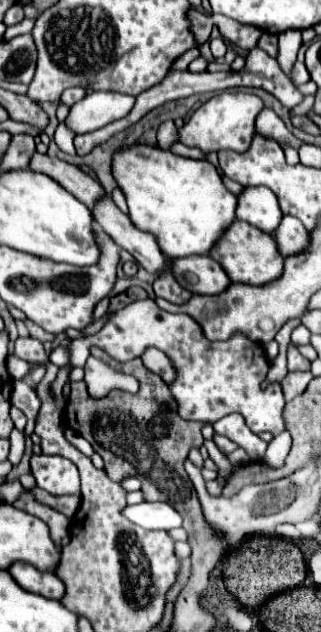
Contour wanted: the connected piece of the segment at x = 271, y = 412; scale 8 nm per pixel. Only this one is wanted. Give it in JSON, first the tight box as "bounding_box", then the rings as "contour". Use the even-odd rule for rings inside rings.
{"bounding_box":[67,300,285,436],"contour":[[[135,300],[125,308],[117,310],[107,324],[95,336],[85,336],[79,340],[71,340],[67,344],[69,364],[71,368],[83,366],[89,348],[99,346],[109,356],[119,362],[133,360],[133,354],[143,354],[145,348],[153,346],[171,356],[177,368],[177,380],[171,384],[171,392],[179,404],[179,416],[185,420],[199,422],[217,422],[219,418],[239,412],[247,426],[255,432],[271,432],[273,436],[285,430],[283,408],[285,398],[281,384],[269,384],[265,390],[259,388],[259,382],[265,380],[269,370],[269,362],[265,358],[263,346],[251,342],[249,338],[235,334],[225,342],[209,342],[203,336],[201,326],[187,314],[171,314],[161,310],[155,300]]]}

